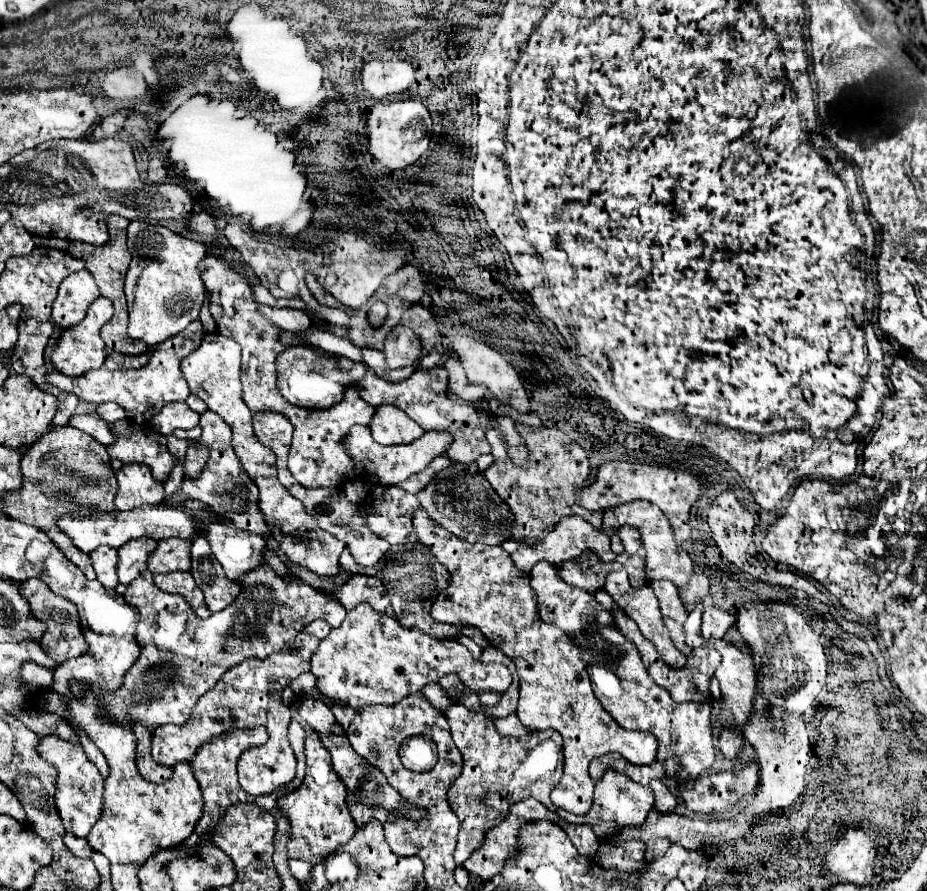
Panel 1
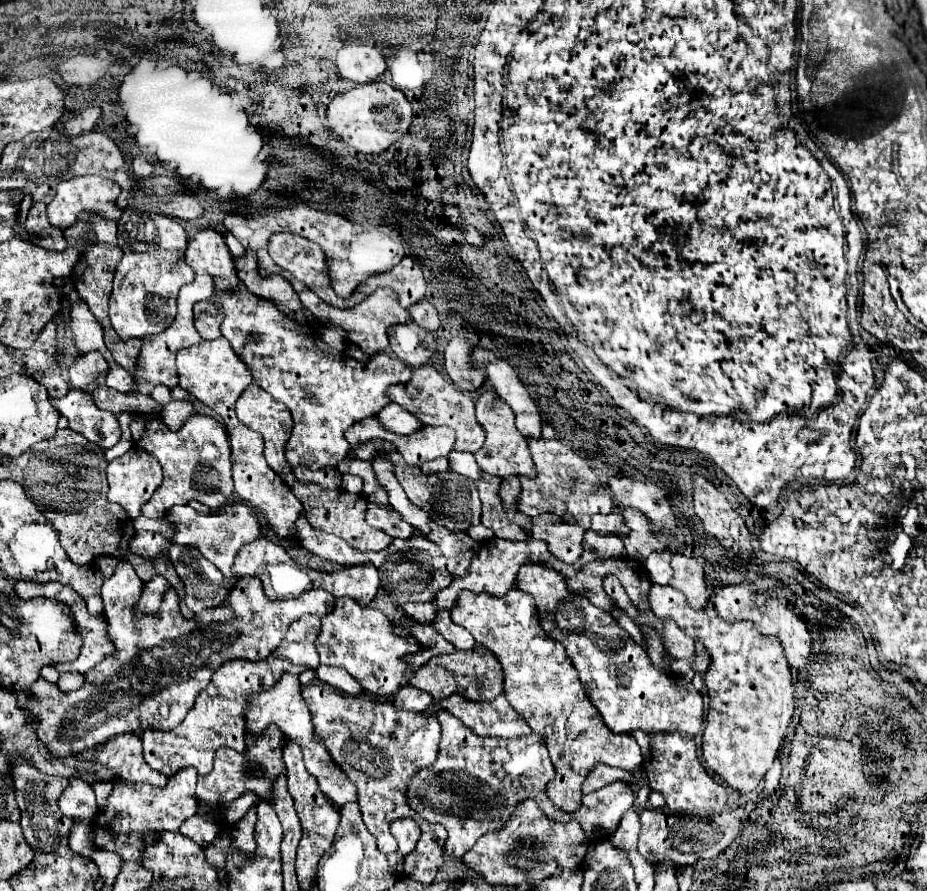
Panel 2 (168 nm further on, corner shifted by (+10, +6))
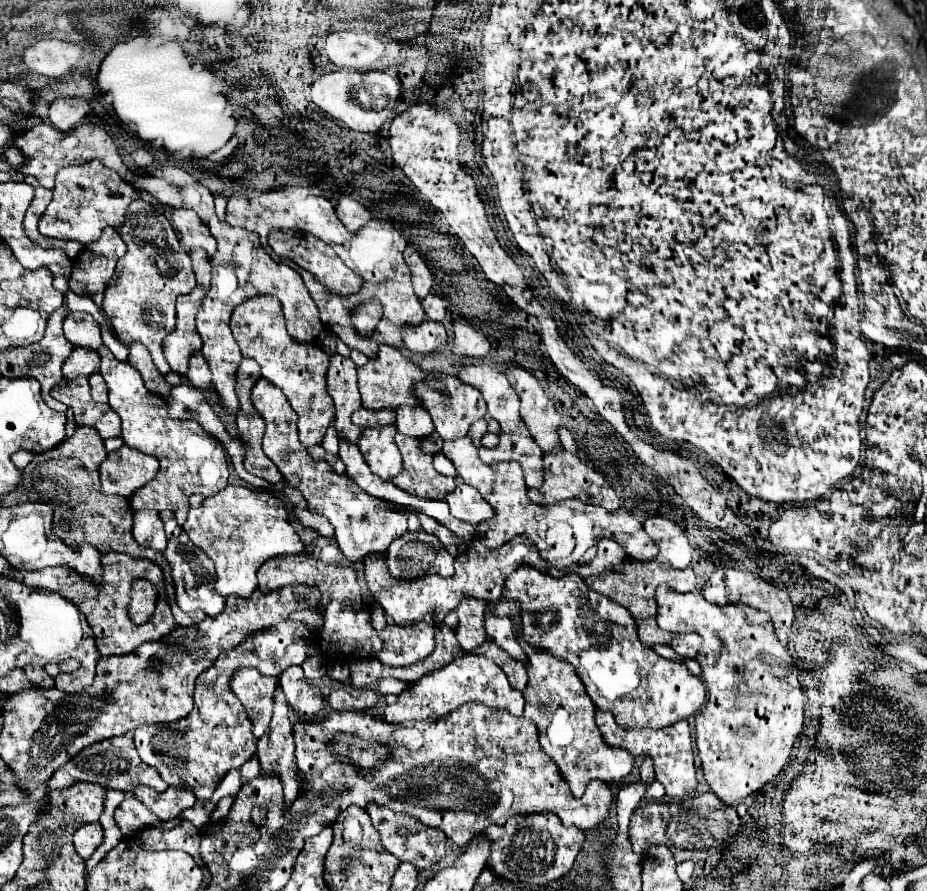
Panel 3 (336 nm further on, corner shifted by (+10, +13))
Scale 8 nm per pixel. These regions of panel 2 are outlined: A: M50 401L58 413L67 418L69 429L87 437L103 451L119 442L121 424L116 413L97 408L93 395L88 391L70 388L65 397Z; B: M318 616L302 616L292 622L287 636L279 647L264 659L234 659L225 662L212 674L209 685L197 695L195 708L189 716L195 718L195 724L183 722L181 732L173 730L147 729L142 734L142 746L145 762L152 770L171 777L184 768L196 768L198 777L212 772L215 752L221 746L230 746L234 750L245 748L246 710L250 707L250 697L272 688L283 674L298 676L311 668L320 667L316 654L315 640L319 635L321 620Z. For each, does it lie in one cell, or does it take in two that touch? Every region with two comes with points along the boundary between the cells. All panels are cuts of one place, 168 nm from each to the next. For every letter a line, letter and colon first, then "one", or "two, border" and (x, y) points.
A: one
B: one

